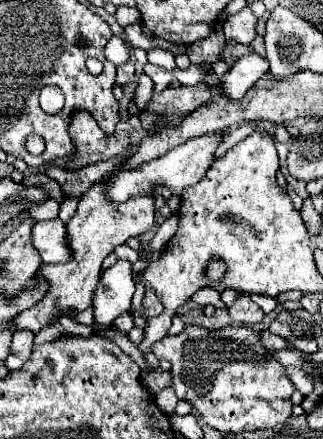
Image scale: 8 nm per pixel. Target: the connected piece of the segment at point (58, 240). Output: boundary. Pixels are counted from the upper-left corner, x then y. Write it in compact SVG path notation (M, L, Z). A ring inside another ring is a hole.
M55 218L55 220L43 220L33 224L33 246L39 250L43 264L57 264L57 262L67 262L71 256L71 250L67 246L65 238L65 224Z

